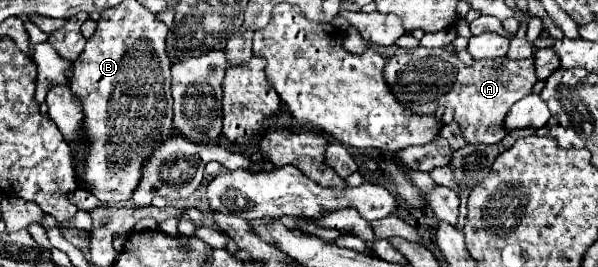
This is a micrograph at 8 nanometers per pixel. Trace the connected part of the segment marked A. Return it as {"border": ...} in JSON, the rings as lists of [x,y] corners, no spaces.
{"border":[[[397,49],[397,53],[387,61],[385,79],[395,93],[395,97],[415,113],[435,113],[441,107],[455,109],[455,121],[463,131],[467,143],[501,143],[507,135],[503,121],[507,111],[525,95],[531,93],[537,83],[533,57],[513,61],[509,57],[491,59],[491,63],[473,61],[465,65],[453,53],[445,49]]]}

